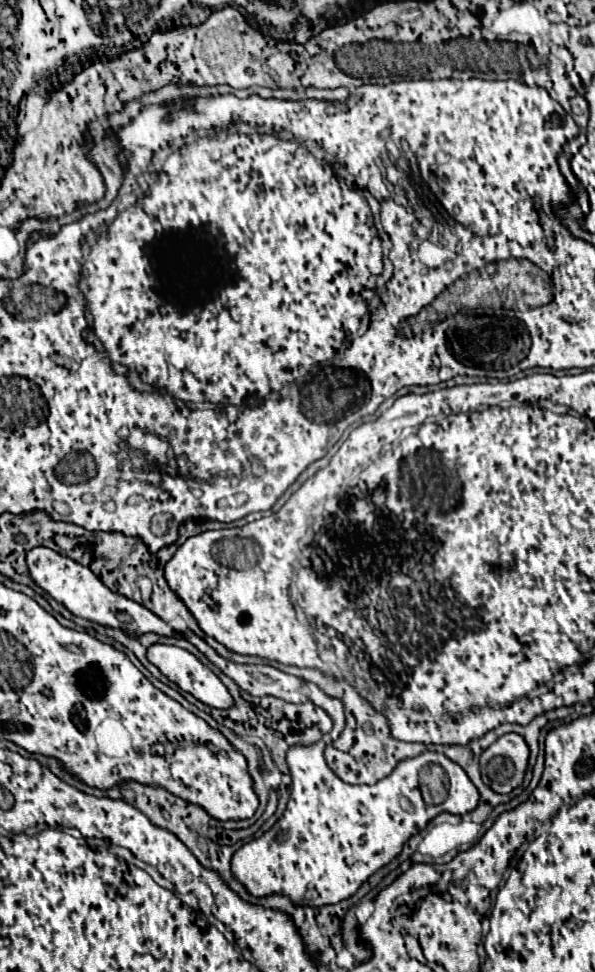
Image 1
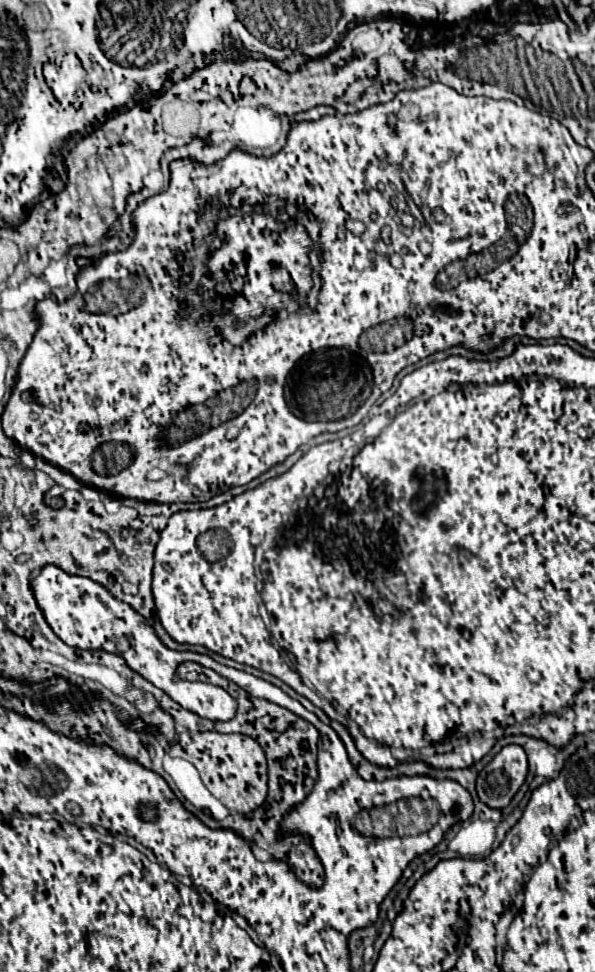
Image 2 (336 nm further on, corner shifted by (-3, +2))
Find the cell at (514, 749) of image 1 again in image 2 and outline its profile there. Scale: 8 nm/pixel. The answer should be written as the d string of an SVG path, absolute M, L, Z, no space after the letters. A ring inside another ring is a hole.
M518 744L504 746L478 774L478 798L490 808L504 808L520 790L528 774L526 752Z

